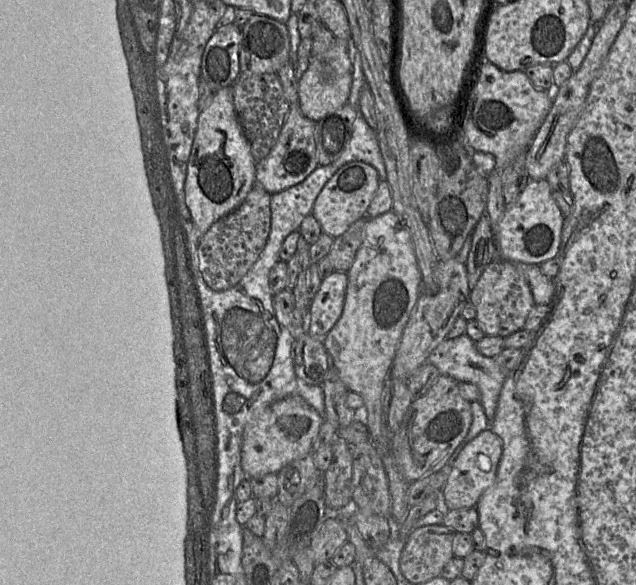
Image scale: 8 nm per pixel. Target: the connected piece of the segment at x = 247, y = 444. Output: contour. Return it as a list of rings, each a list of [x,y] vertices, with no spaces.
[[[289,396],[271,404],[244,432],[241,465],[247,477],[279,473],[292,461],[312,452],[324,416],[300,396]]]

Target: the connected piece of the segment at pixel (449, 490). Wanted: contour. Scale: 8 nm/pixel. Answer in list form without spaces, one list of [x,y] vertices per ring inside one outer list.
[[[491,428],[482,431],[459,453],[452,465],[446,485],[441,494],[444,510],[459,510],[477,507],[484,493],[494,484],[501,457],[502,442]]]

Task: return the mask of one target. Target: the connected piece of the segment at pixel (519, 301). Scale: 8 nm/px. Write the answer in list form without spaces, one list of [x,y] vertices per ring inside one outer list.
[[[495,260],[488,264],[470,291],[469,301],[476,310],[476,319],[487,336],[507,336],[524,328],[530,311],[536,305],[530,286],[516,264]]]

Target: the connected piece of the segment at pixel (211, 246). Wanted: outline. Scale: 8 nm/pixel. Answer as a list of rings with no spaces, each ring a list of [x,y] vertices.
[[[255,183],[238,208],[216,221],[200,237],[199,266],[211,289],[223,291],[233,287],[257,261],[271,229],[270,199],[271,194]]]

